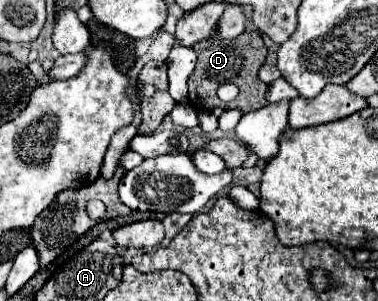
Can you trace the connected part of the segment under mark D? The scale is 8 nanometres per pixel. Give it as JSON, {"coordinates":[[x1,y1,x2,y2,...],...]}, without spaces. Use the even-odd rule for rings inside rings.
{"coordinates":[[246,30,234,40,208,38,208,40,194,44,194,50,198,54,198,62,196,62,196,68,194,68,194,72,190,74,190,80,188,80,188,90,190,90,188,100,190,100,190,106,194,110,212,110,212,108,220,106,224,110,226,108,240,108,246,114,246,112,256,112,256,110,270,104,270,102,266,102,268,84,258,78,258,70,262,68,262,64,266,62,266,56,268,56,268,50,266,50,262,36,258,32],[226,82,232,82,240,88,240,96,238,96,240,100,222,102,216,96,218,86,226,84],[236,102,240,102,240,104,236,104]]}

